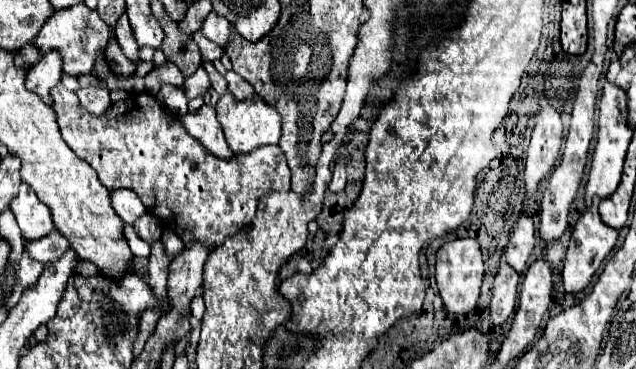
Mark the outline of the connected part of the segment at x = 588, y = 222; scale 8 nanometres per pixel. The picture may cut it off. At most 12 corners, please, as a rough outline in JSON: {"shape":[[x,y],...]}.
{"shape":[[593,203],[573,227],[563,265],[567,293],[583,291],[619,231]]}

